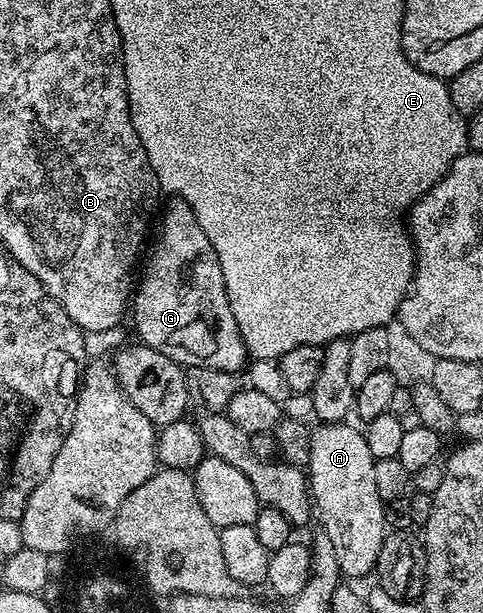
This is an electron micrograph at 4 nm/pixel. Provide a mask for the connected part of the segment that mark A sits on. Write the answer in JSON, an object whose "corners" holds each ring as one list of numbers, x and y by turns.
{"corners":[[322,422,310,433,310,463,308,465,308,479,310,482,310,495,316,516,322,519,320,528,327,532,333,549,336,550,336,561,343,577,366,576,375,571,380,546,384,542,388,525,386,525,386,512,384,501,380,494,376,494,376,481,374,477,374,455,368,450,368,442,361,431,358,432,350,422]]}

